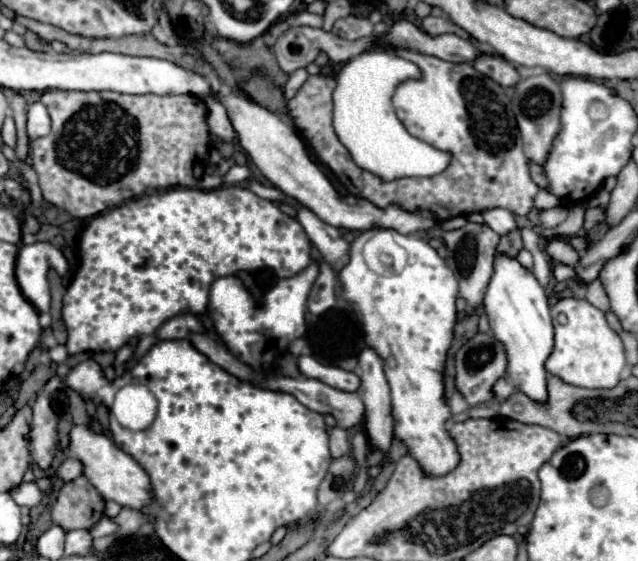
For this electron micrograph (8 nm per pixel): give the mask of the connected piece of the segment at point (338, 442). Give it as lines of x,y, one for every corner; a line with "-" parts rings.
336,425
336,427
332,427
332,429
328,431
328,435
330,435
330,453
332,453
332,457
344,455
344,451
350,451
348,431
346,431
344,427

